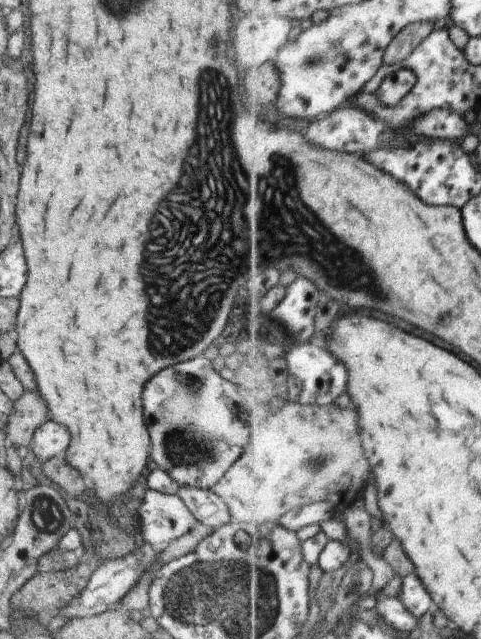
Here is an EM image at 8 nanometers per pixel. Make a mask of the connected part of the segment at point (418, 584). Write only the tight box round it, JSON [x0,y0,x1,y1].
[399,572,436,618]

